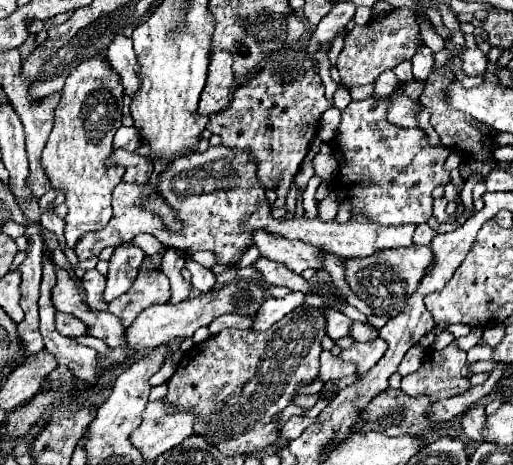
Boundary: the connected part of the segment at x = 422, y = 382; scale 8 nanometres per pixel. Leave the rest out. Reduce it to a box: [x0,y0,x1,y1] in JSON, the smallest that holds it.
[401,343,471,403]

